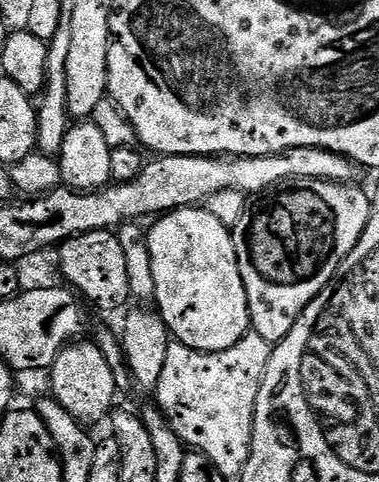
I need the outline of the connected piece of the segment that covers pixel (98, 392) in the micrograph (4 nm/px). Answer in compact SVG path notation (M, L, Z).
M77 340L68 345L54 359L50 370L52 376L51 396L70 414L75 421L85 427L92 427L95 421L100 421L113 412L112 404L116 401L118 386L114 379L114 371L110 371L110 363L106 363L106 355L102 355L100 346L95 340Z

